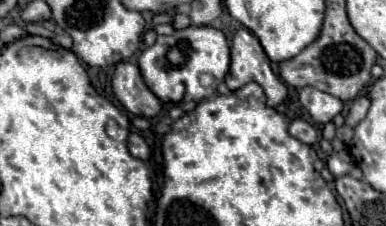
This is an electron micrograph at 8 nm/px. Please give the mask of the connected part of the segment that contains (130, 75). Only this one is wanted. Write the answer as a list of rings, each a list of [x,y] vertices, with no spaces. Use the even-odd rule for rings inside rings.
[[[128,61],[116,65],[112,89],[126,111],[138,117],[156,117],[162,111],[162,101],[144,85],[140,69]]]

